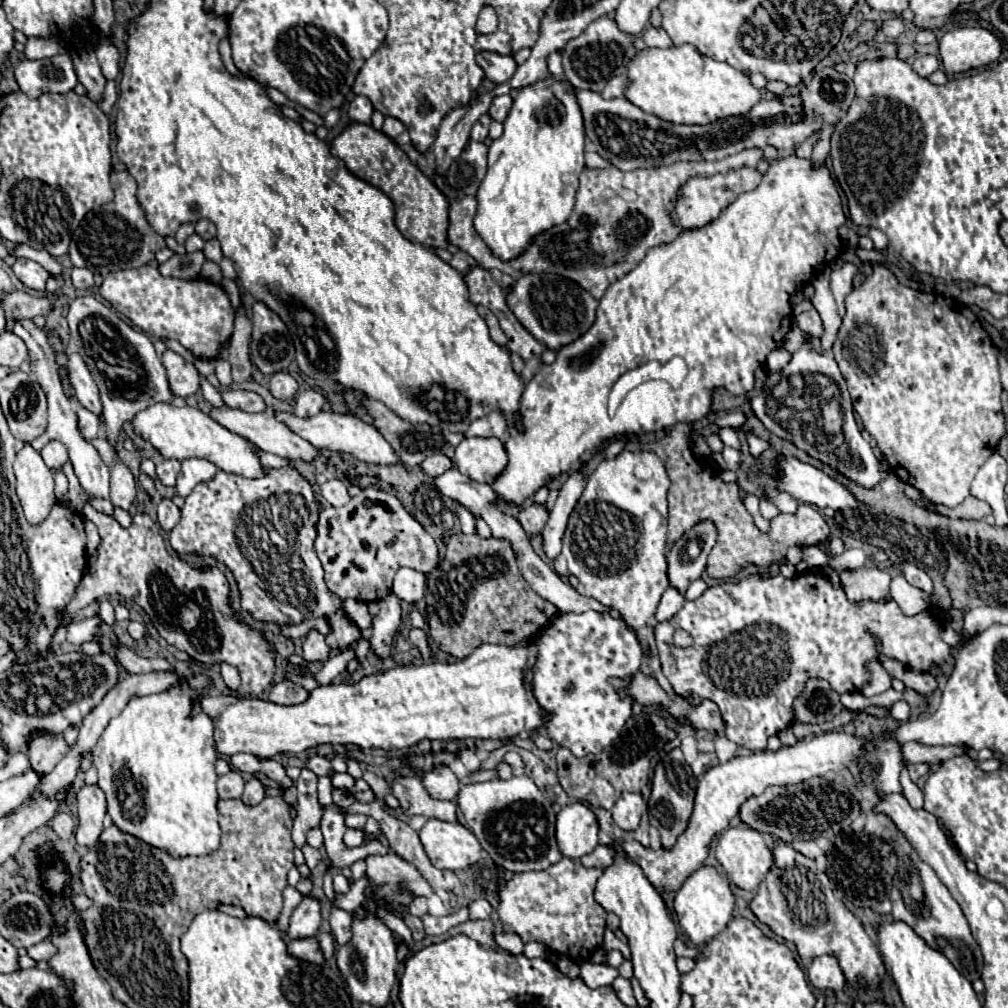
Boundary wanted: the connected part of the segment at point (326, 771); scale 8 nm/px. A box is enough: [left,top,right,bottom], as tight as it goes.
[308,756,334,776]

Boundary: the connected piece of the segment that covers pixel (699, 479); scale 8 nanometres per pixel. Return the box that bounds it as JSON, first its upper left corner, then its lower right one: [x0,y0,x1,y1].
[626,424,828,580]

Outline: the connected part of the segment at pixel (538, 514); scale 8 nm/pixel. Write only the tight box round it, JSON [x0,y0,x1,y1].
[518,504,548,536]

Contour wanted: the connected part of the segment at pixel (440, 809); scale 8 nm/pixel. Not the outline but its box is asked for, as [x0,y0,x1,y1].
[392,776,456,822]

